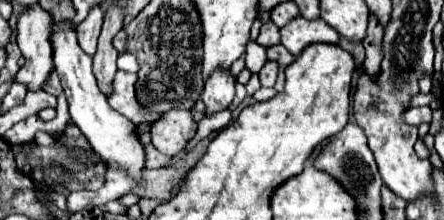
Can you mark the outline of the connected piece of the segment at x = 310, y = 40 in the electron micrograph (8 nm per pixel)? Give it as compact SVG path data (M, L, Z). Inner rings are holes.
M298 16L292 22L288 22L288 26L282 26L280 34L282 34L282 44L294 56L298 56L308 44L314 44L314 42L338 44L338 38L340 38L340 34L336 34L336 30L332 30L322 18L308 22L308 18L304 16Z

